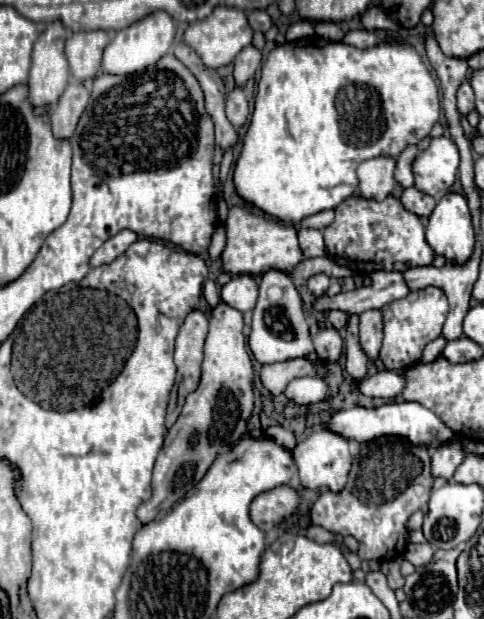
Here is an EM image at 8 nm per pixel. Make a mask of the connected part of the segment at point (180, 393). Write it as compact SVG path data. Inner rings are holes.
M194 310L186 316L178 338L176 338L176 352L174 352L174 362L178 366L176 374L176 384L172 388L170 404L168 404L168 416L166 416L166 428L170 428L182 406L186 396L196 390L198 378L200 378L200 366L204 358L204 338L208 332L208 318L206 314Z

